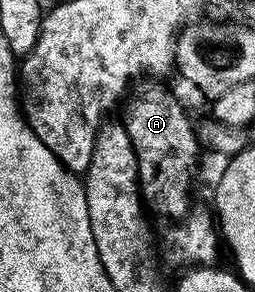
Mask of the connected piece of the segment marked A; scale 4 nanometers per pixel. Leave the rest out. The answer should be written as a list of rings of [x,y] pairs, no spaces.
[[[144,80],[139,83],[140,87],[135,87],[136,95],[134,90],[127,99],[128,111],[122,115],[122,121],[138,156],[140,192],[144,195],[145,203],[151,209],[153,206],[164,218],[187,219],[202,147],[197,127],[194,122],[192,126],[183,104],[160,82],[163,81]]]

